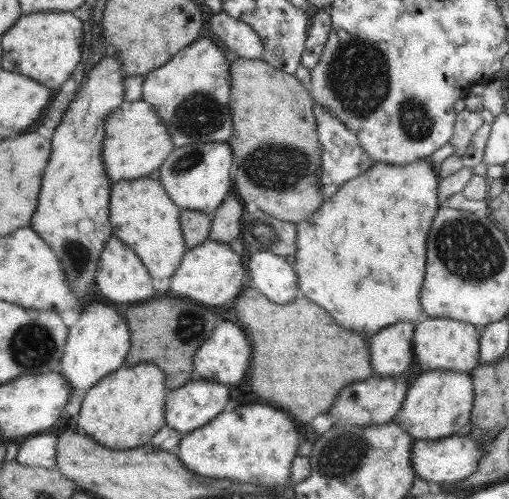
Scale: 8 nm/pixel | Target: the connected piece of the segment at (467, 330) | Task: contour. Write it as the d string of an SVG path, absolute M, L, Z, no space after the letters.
M431 317L414 326L414 360L421 368L421 373L430 370L457 370L470 373L479 365L480 344L478 332L481 326L459 322L449 318Z

